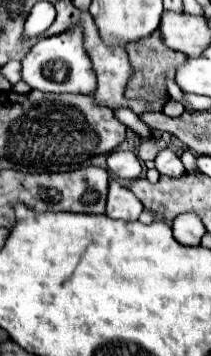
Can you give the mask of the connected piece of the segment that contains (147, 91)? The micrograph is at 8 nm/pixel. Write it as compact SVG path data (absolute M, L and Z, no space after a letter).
M159 30L125 48L135 70L127 84L127 98L155 98L155 90L165 92L165 78L173 78L175 66L187 58L185 54L163 46Z

